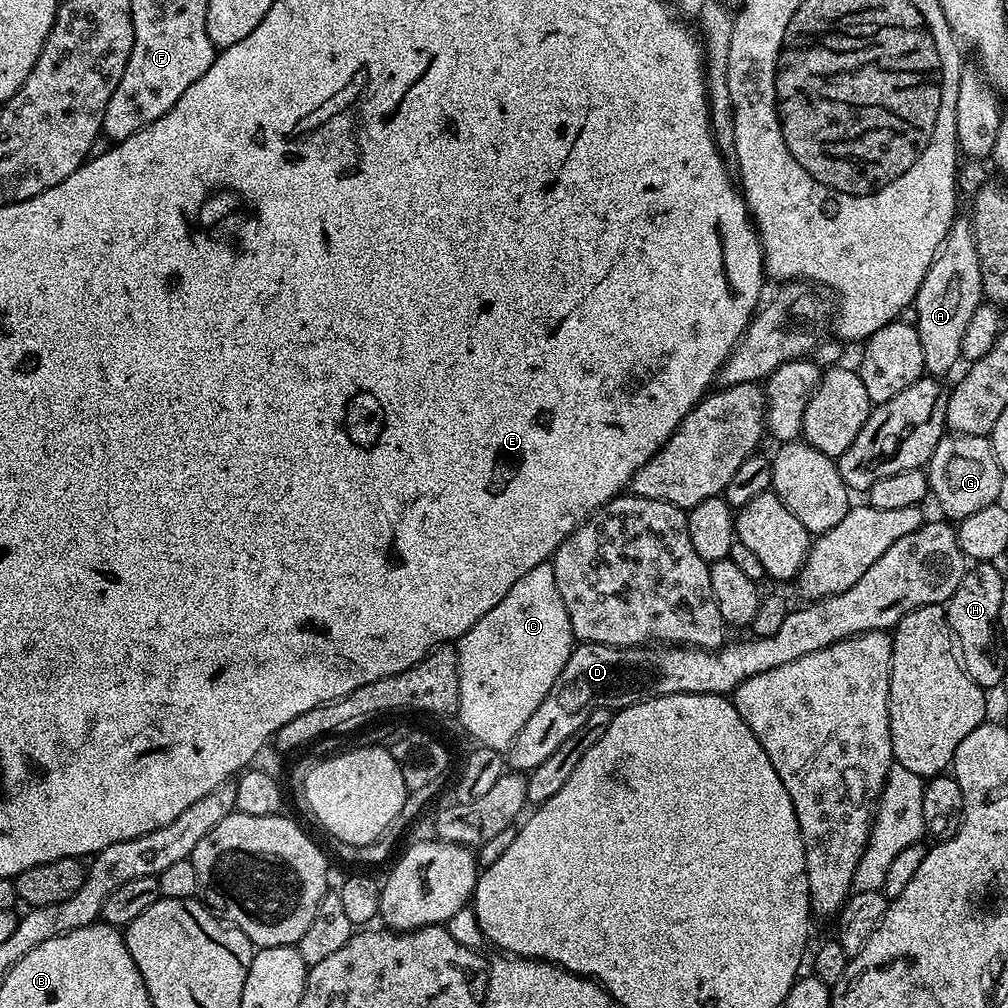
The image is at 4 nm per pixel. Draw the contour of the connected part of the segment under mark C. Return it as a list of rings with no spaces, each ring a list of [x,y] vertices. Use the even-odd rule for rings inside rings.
[[[551,563],[534,566],[510,586],[510,594],[494,610],[482,614],[458,641],[458,721],[479,747],[503,753],[512,745],[518,730],[526,726],[530,714],[542,706],[542,698],[556,685],[573,647],[570,614],[562,606]]]

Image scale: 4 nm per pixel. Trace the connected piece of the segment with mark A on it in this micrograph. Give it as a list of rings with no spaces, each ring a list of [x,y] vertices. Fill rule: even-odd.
[[[960,216],[951,224],[914,301],[914,323],[921,339],[925,371],[931,377],[942,378],[961,359],[962,337],[971,315],[983,301],[983,291],[972,223],[967,217]]]

